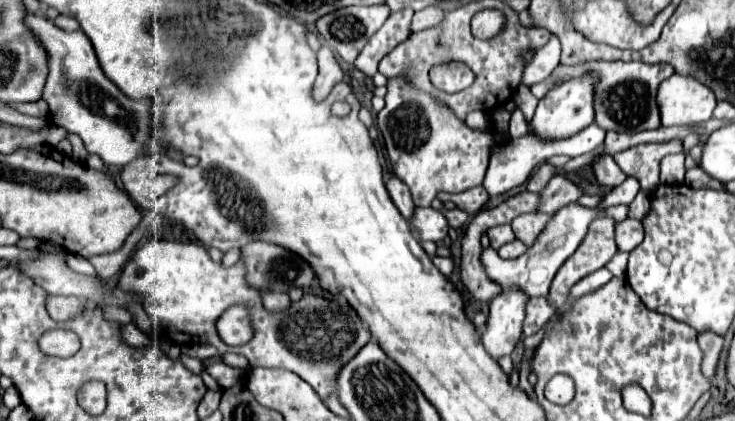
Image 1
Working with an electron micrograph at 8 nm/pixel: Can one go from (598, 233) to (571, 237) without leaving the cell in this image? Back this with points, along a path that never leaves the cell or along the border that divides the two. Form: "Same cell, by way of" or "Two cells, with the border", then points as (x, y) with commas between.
Two cells, with the border (547, 297), (556, 273), (576, 252), (576, 249), (579, 249), (580, 243), (587, 237), (589, 226), (601, 216), (611, 217), (615, 223)

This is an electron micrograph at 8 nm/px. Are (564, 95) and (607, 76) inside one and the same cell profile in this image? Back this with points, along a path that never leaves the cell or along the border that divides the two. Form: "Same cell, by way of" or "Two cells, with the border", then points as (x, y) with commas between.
Two cells, with the border (539, 100), (545, 97), (546, 93), (556, 87), (557, 84), (593, 74), (596, 76), (595, 84), (593, 84), (593, 108), (595, 111), (593, 122)

